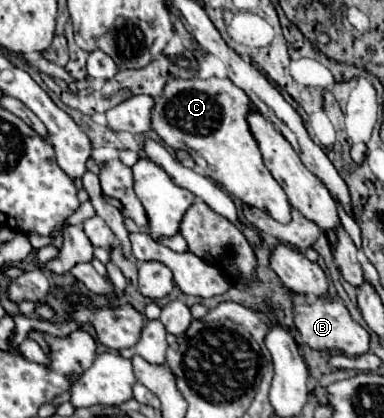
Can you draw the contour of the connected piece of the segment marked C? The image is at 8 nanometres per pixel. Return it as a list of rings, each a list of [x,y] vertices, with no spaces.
[[[173,79],[165,85],[163,95],[155,99],[153,131],[173,149],[183,149],[185,143],[185,149],[207,177],[223,185],[239,201],[265,209],[275,221],[285,223],[291,217],[291,205],[281,185],[263,165],[261,151],[249,133],[245,121],[249,105],[251,101],[245,91],[229,79]]]

